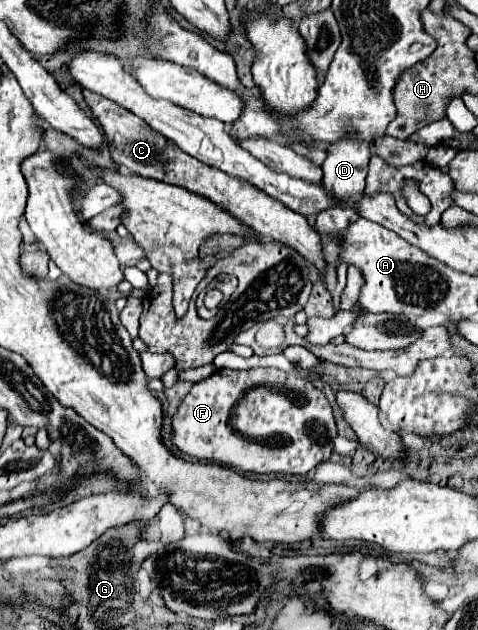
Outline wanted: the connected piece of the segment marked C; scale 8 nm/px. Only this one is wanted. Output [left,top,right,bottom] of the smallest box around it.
[82,89,324,273]

